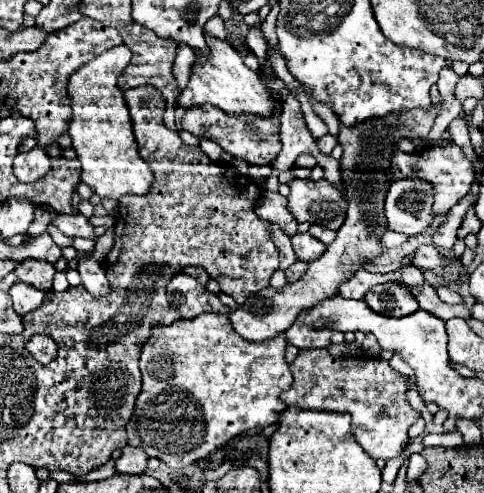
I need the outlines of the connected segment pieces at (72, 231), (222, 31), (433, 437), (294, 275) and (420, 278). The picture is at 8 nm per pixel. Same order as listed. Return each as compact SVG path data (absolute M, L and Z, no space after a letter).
M82 213L58 215L52 223L54 223L64 235L68 235L68 237L88 237L90 221L88 221L88 217L84 217Z
M220 15L210 17L210 19L206 21L206 29L204 29L204 31L210 33L210 35L214 35L214 37L220 37L220 39L226 37L226 27L224 27L224 21L222 21Z
M458 431L454 433L428 433L422 439L424 447L460 447L464 445L462 435Z
M296 261L296 263L286 271L286 279L292 283L292 281L300 279L300 277L306 273L306 269L308 269L308 263L304 263L304 261Z
M406 265L406 267L402 267L402 281L406 285L421 286L425 282L425 278L422 271L414 269L412 265Z

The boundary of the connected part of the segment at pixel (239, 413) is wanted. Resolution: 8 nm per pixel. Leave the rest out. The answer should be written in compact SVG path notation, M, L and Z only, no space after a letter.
M202 313L194 319L178 319L172 325L156 325L140 355L142 391L126 427L128 445L140 447L150 457L180 471L198 459L212 457L236 435L276 423L278 413L286 409L280 393L292 385L292 373L284 359L286 345L286 333L260 343L246 341L232 329L230 319L220 313Z

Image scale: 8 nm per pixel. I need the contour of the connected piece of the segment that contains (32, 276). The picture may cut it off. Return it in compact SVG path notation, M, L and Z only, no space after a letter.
M36 259L22 261L16 267L18 281L34 285L34 287L38 287L42 291L50 291L52 289L54 273L56 273L56 269L54 269L52 263L48 263L48 261L36 261Z

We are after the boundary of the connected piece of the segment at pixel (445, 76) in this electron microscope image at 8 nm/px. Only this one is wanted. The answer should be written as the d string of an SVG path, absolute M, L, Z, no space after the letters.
M446 65L442 71L440 71L440 79L438 79L438 89L440 89L440 95L444 101L450 101L452 99L452 93L454 93L454 87L458 83L458 75L456 71Z

